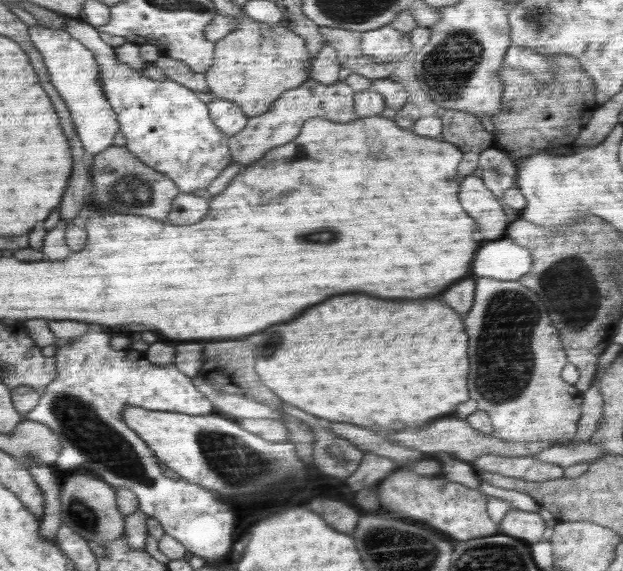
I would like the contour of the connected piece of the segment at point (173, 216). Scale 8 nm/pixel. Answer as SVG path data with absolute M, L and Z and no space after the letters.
M179 193L173 200L173 208L167 216L167 221L173 224L195 224L205 218L209 212L211 198L196 196L193 193Z

